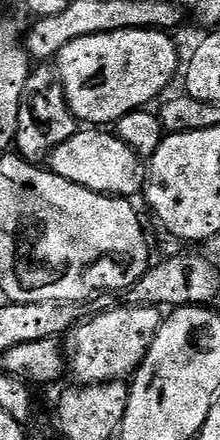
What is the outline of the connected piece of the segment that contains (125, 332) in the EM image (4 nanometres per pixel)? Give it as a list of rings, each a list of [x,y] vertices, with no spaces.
[[[115,306],[99,312],[75,324],[74,331],[64,340],[64,352],[68,357],[68,368],[79,385],[109,384],[133,377],[156,338],[158,327],[164,319],[163,313],[154,306]]]

